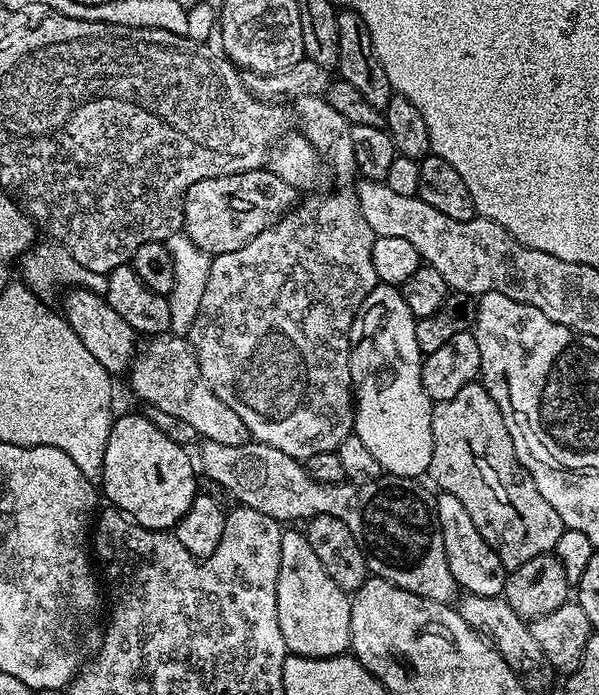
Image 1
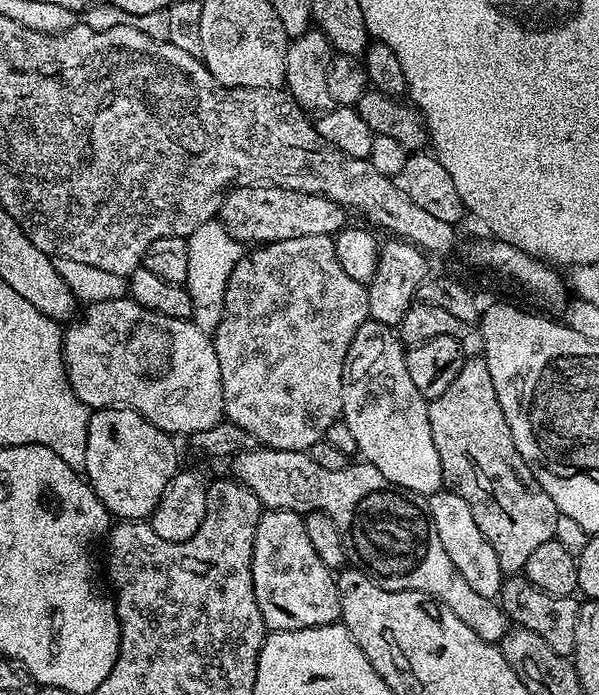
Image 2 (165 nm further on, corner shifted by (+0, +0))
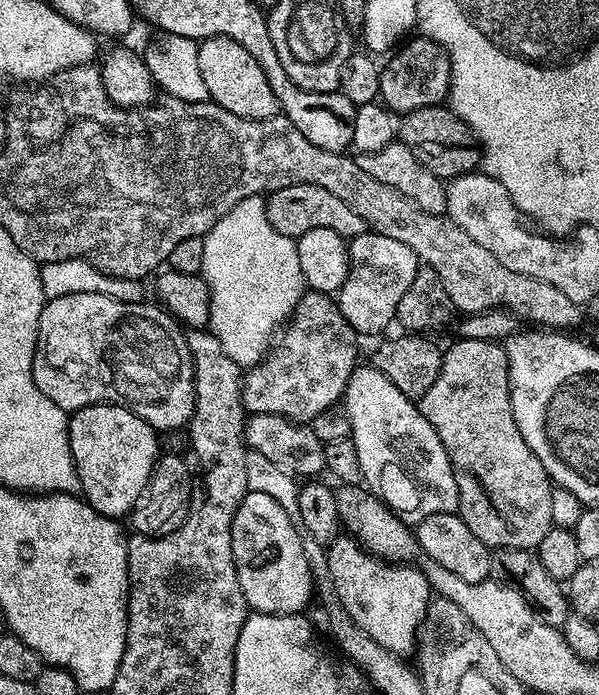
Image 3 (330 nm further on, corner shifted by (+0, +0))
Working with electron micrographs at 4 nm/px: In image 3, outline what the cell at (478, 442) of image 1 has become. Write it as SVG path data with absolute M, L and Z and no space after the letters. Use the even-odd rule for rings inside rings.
M460 338L457 341L457 344L452 344L449 348L445 347L443 349L442 370L438 370L438 378L434 378L434 386L430 386L430 390L426 390L426 394L420 397L418 401L420 413L424 415L426 422L430 422L430 426L434 426L434 430L450 458L450 466L454 470L454 482L458 482L458 498L460 499L458 514L464 519L466 526L470 526L470 530L474 530L474 535L490 550L498 548L535 550L542 542L542 538L546 538L546 534L554 527L550 518L550 494L554 485L548 479L542 462L538 462L534 450L530 450L530 446L526 446L526 442L514 422L514 410L510 402L512 387L508 384L508 359L504 353L504 345L495 340L466 340Z

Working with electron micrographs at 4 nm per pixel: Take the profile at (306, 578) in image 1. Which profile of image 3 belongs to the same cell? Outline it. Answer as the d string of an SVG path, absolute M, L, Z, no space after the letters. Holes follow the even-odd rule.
M256 490L244 495L234 514L230 530L234 566L238 586L242 586L242 594L252 612L279 616L300 614L305 611L308 599L313 599L310 557L304 553L305 541L297 521L290 512L289 516L270 493Z

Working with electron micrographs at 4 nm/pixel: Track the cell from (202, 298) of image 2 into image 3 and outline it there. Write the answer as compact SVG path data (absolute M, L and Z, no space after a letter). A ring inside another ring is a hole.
M263 195L242 198L203 238L200 275L210 290L207 331L222 342L222 350L226 350L241 369L247 370L268 355L278 329L288 323L305 294L296 240L278 234L278 230L270 226Z

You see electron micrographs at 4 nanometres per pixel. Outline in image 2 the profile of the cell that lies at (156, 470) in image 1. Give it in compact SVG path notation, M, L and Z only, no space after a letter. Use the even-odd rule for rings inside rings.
M97 408L89 415L82 472L109 514L141 522L151 517L178 471L172 440L169 433L129 408Z

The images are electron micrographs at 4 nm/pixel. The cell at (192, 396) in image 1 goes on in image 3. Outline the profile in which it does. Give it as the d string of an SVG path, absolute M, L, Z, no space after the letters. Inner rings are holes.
M76 293L67 294L66 297L54 297L45 303L42 310L42 318L38 322L38 338L32 349L32 381L42 394L50 402L56 404L57 409L71 414L80 408L85 408L91 404L120 404L123 408L129 408L134 414L138 414L152 428L163 430L163 428L183 429L188 421L192 419L194 408L194 366L192 365L192 351L188 349L188 337L185 329L178 321L164 311L163 307L155 303L147 302L132 303L130 301L119 301L118 298L107 296L102 293Z

